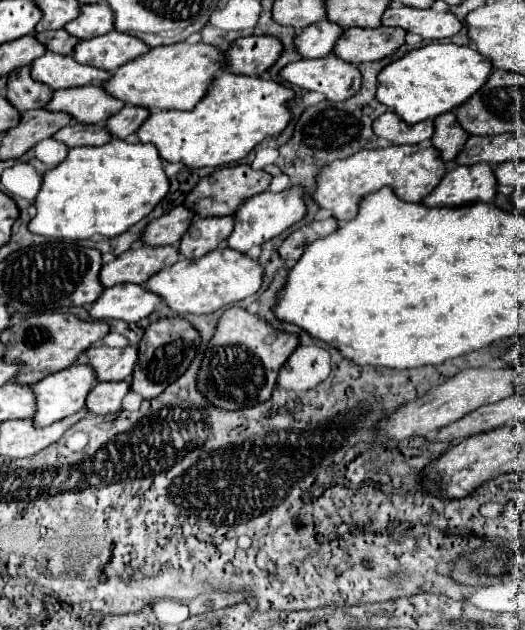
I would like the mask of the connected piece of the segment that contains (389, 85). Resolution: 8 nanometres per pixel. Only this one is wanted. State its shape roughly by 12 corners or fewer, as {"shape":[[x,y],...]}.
{"shape":[[434,42],[390,62],[376,98],[418,124],[468,102],[492,64]]}

